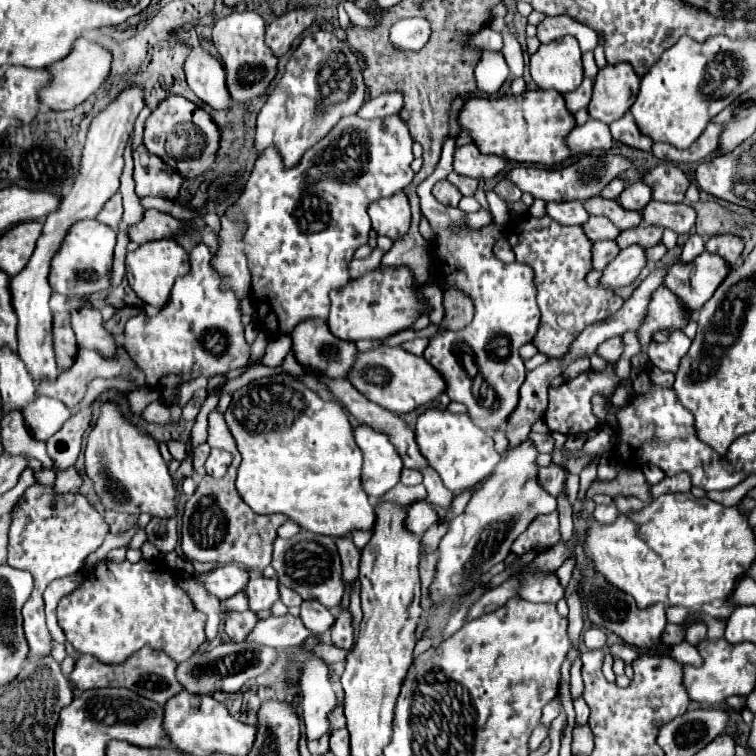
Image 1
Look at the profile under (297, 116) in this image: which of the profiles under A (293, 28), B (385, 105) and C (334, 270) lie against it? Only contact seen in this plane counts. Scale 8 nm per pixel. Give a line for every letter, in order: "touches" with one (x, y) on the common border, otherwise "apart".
A: touches (301, 36)
B: touches (362, 105)
C: touches (306, 149)

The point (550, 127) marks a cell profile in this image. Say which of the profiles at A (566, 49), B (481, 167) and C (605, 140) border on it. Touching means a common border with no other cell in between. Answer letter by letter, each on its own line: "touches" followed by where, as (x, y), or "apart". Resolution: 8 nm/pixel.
A: touches (551, 89)
B: touches (488, 154)
C: touches (565, 142)

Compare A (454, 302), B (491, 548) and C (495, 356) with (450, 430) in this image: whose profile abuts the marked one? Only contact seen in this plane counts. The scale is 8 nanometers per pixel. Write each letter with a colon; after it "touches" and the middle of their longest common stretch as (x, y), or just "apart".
A: apart
B: touches (494, 468)
C: touches (477, 426)

